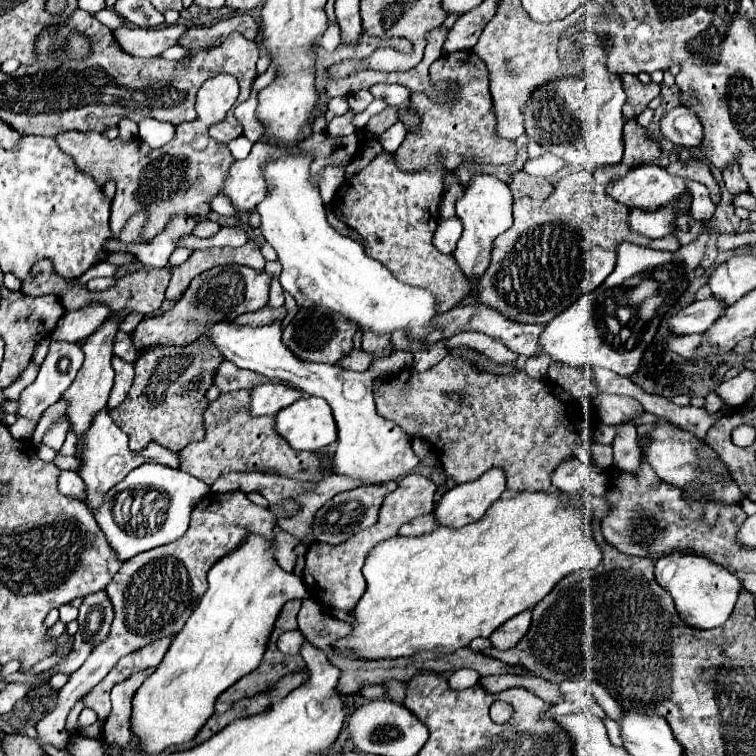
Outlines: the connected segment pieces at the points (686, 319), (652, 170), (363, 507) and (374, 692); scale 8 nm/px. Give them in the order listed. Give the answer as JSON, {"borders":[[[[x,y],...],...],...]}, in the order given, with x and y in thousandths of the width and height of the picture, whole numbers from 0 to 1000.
{"borders":[[[[937,393],[931,398],[918,398],[915,403],[905,406],[899,414],[884,422],[884,433],[894,443],[915,443],[915,440],[931,440],[934,433],[944,430],[944,422],[955,417],[960,406],[950,401],[944,393]]],[[[865,218],[844,221],[804,247],[804,255],[815,266],[847,276],[868,276],[892,269],[894,261],[907,253],[902,234],[889,234],[878,221]]],[[[516,636],[516,639],[505,639],[505,642],[479,642],[474,647],[442,655],[415,681],[413,705],[415,705],[418,716],[429,716],[429,718],[444,721],[444,718],[452,718],[458,713],[463,713],[476,700],[484,700],[484,697],[495,694],[497,687],[500,687],[500,673],[505,668],[508,655],[521,649],[521,647],[524,647],[524,636]]],[[[481,906],[476,911],[476,919],[481,919],[484,925],[505,925],[511,919],[511,914],[505,906]]]]}

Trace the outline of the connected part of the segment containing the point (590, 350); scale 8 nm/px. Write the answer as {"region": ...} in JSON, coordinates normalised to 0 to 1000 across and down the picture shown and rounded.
{"region":[[[791,388],[770,390],[759,403],[754,403],[746,414],[741,414],[733,425],[728,425],[720,433],[720,438],[714,443],[714,456],[717,456],[720,467],[725,467],[730,475],[735,475],[746,483],[754,483],[754,485],[802,485],[802,488],[817,493],[820,499],[836,499],[847,488],[849,472],[864,454],[872,425],[861,426],[852,438],[848,444],[852,456],[849,452],[845,456],[844,452],[836,464],[815,464],[804,454],[799,454],[796,435],[794,435],[791,417],[788,417],[788,401],[791,401]]]}

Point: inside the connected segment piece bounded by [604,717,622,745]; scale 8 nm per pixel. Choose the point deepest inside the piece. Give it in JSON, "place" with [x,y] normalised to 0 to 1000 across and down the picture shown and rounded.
{"place":[811,966]}

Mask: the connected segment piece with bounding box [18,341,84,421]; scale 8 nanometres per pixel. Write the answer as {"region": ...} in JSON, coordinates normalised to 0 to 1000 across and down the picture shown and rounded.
{"region":[[[66,451],[63,456],[63,470],[58,475],[58,480],[53,483],[53,493],[48,499],[48,504],[42,509],[37,509],[24,533],[26,533],[26,544],[24,549],[26,552],[37,552],[42,557],[50,557],[53,549],[69,536],[74,533],[77,528],[81,528],[82,520],[95,509],[95,504],[101,501],[101,493],[103,488],[108,485],[108,478],[111,478],[111,470],[108,470],[108,462],[103,454],[90,454],[90,451]]]}

